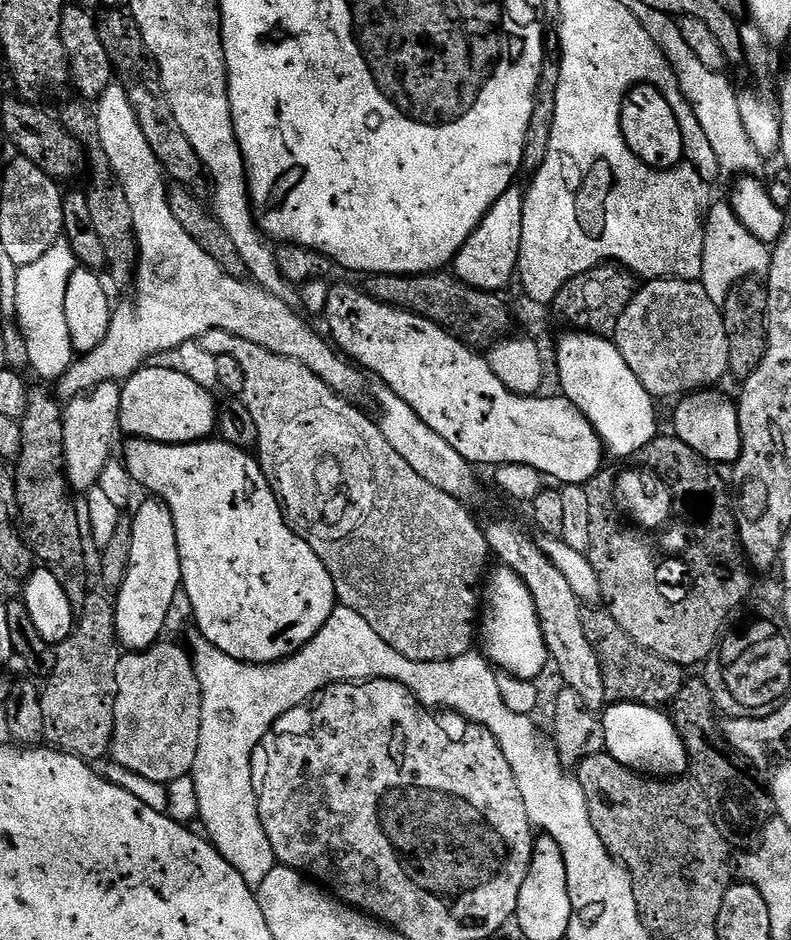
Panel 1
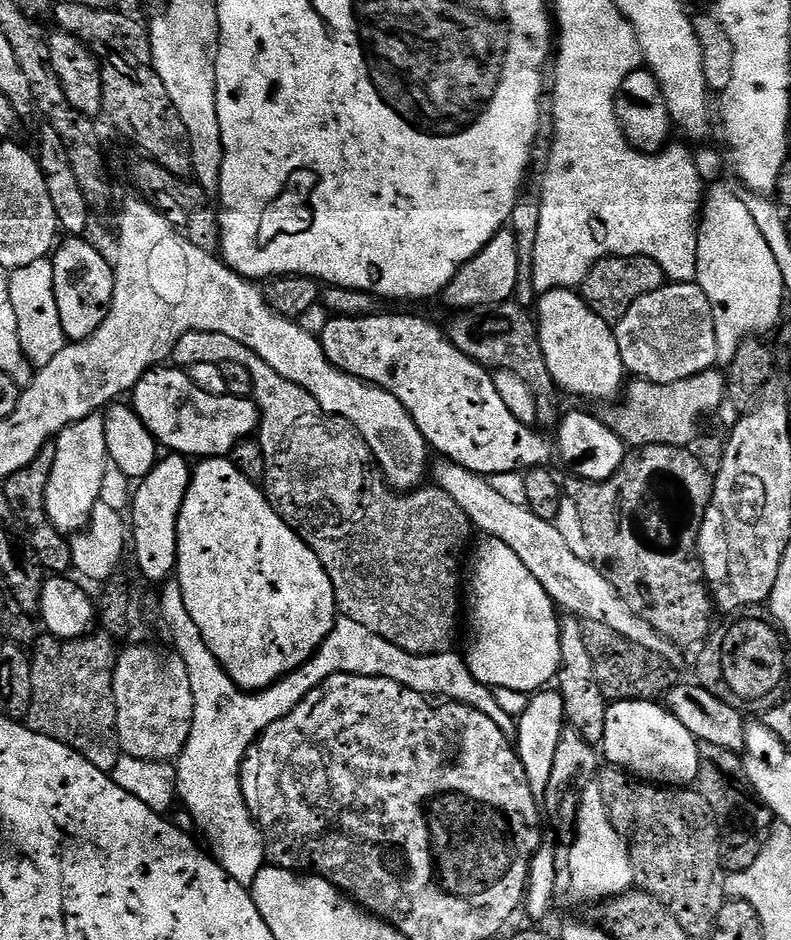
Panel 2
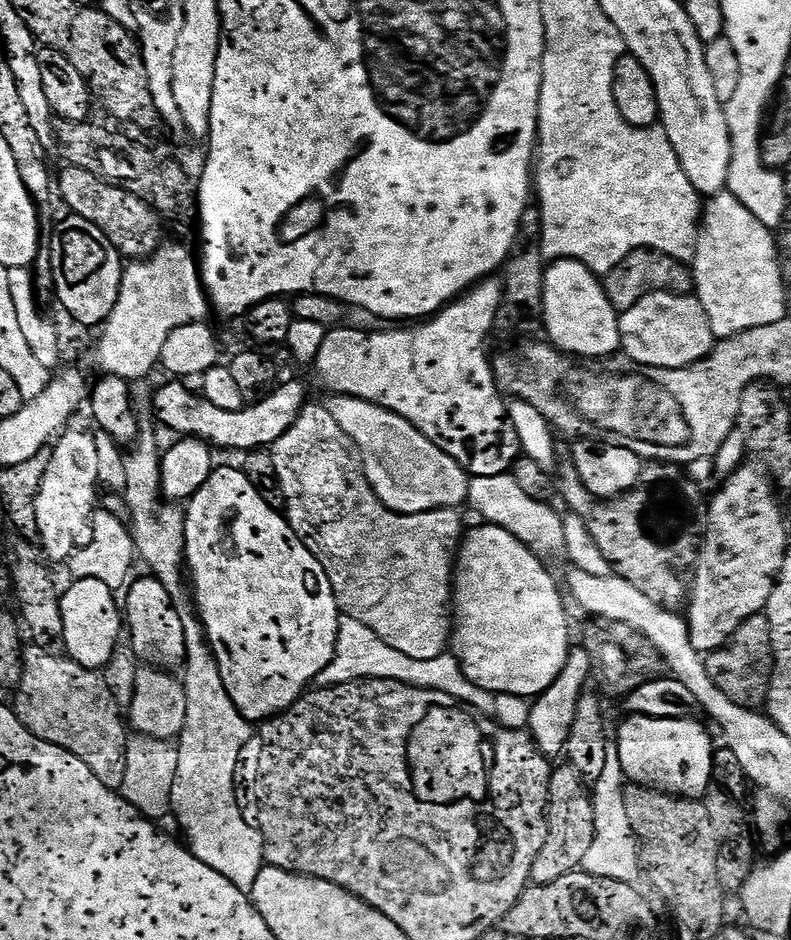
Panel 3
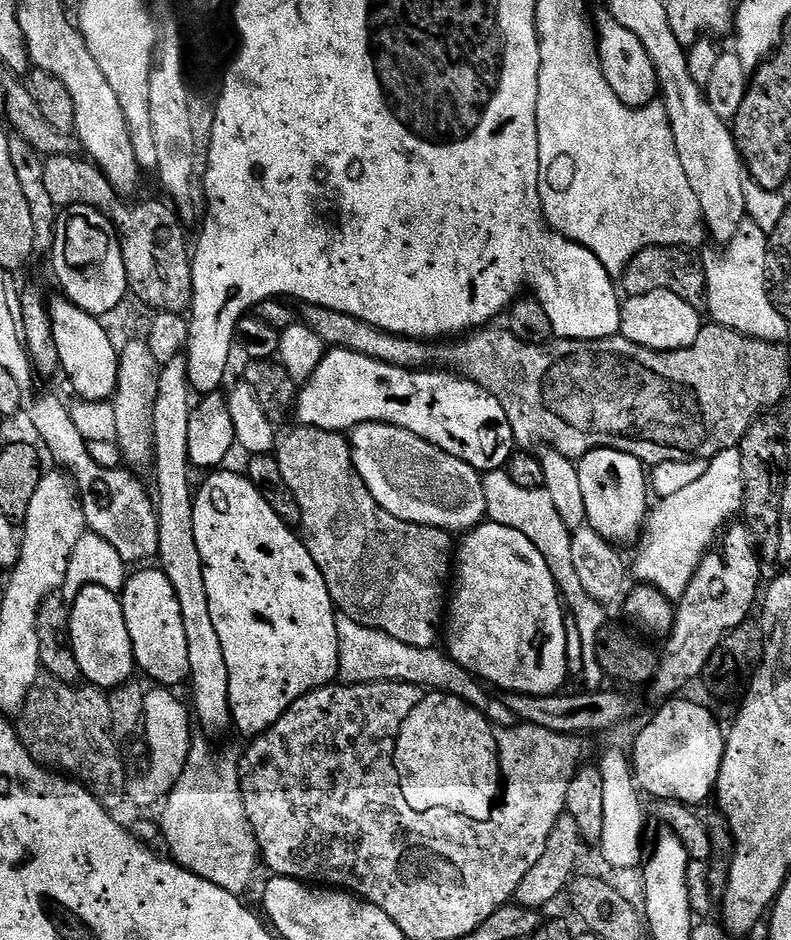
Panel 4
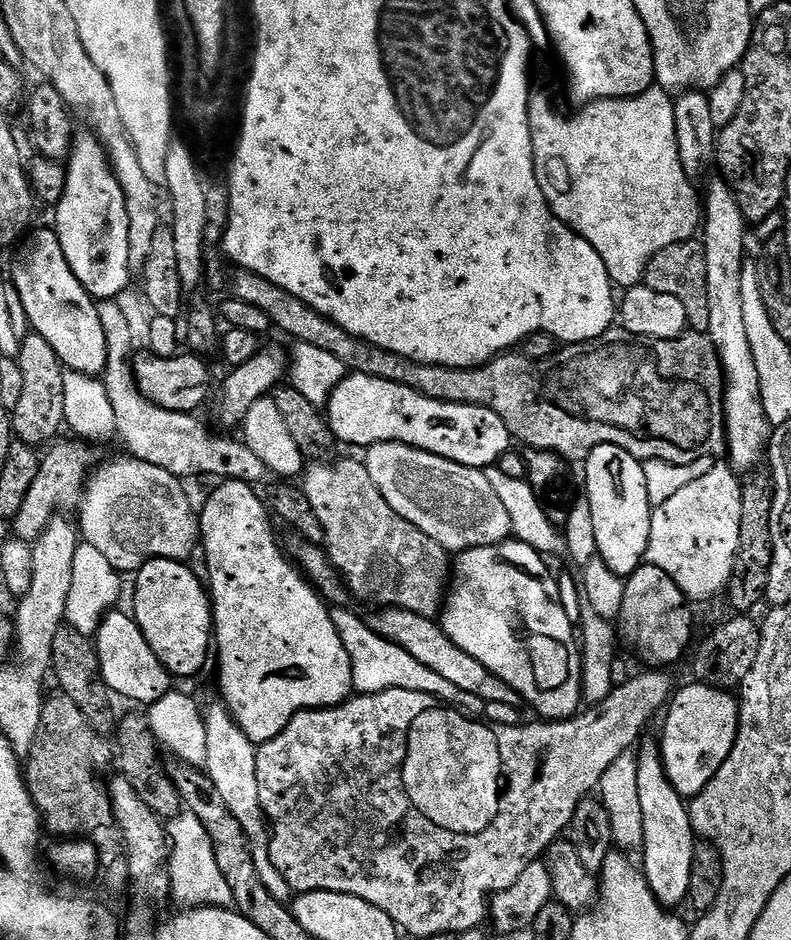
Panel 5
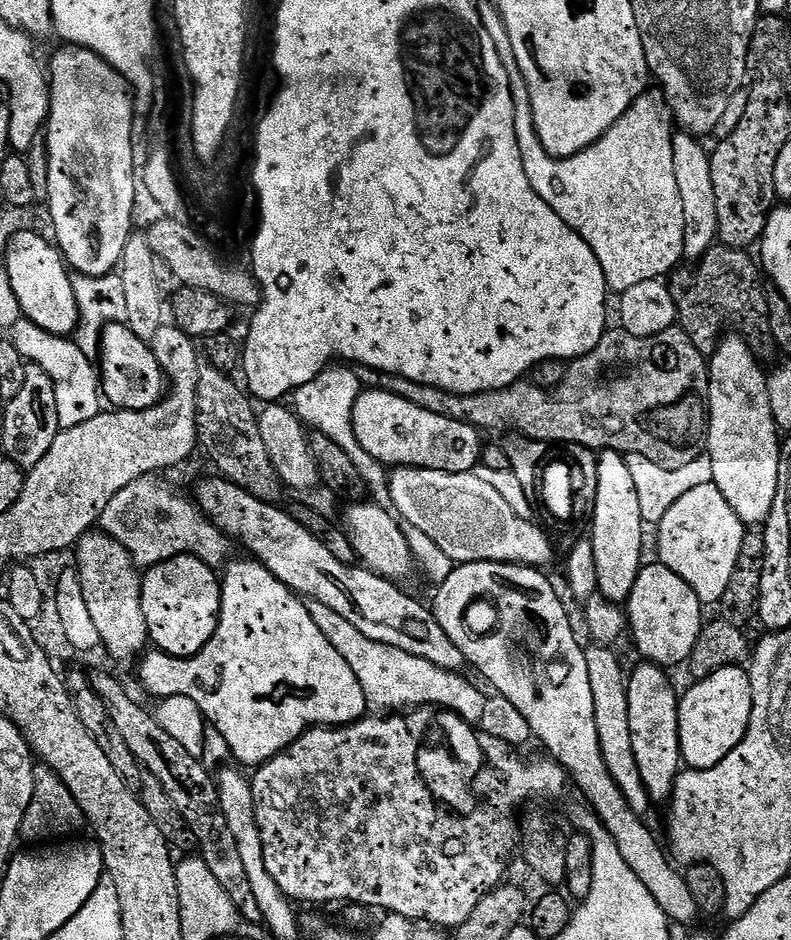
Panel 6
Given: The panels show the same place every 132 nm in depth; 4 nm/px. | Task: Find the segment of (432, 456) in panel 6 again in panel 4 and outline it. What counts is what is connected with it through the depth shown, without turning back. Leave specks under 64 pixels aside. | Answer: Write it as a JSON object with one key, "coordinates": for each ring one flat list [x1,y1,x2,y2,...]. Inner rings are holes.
{"coordinates":[[328,348,322,362,318,362,318,370,310,379,303,381,294,405,294,416,306,428,321,428,327,432,351,433,360,424,378,422,398,426,402,430,410,430,410,434,418,434,426,442,446,450,454,458,466,462,477,472,483,474,503,469,514,455,517,447,511,425,507,422,506,413,498,402,482,386,473,380,447,370,421,370,411,372,398,366,386,366,386,362,378,362,374,358,366,358,364,354,354,354,354,350,345,348]]}

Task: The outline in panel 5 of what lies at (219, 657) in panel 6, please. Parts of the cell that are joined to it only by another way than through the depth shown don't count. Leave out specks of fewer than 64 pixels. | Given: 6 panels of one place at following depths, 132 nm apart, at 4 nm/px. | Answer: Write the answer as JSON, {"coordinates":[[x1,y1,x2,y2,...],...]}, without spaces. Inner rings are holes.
{"coordinates":[[226,480,217,483,215,486,217,488,209,494,204,509,202,507,199,509,198,519,200,521,202,552,204,548,204,560,208,563,208,580,206,576,206,584,210,589,210,599,212,601,214,648,215,651,216,648,220,651,220,692,224,695,221,696,222,703,230,710,230,714,242,730,242,734,246,734,246,738,250,738,253,744,259,746,270,742,270,738,282,734,282,730,288,725,290,718,294,718,298,713,311,708,333,708,353,695,350,654,346,654,346,646,342,646,342,638,332,621,332,612,329,605,325,603,320,593,308,583,304,573,289,559,281,541,280,544,276,541,276,536,272,533,273,521,269,519,269,509,261,497,260,500,256,497,257,489,251,484,244,484,240,480],[120,611,109,612,94,637,96,658,100,663,100,676,109,693,117,697,118,695,125,696,126,699,133,700,136,704,150,706,170,691,174,680,170,673,161,666,158,657,150,650,135,619,127,611,126,613]]}

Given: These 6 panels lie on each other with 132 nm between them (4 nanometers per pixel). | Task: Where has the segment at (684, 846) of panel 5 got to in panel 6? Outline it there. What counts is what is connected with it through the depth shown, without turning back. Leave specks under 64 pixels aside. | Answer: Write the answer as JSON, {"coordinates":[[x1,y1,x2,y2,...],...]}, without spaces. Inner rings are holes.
{"coordinates":[[640,662,636,669,631,669,627,677,628,682,628,717,630,718,630,746,634,746,634,762,638,762,638,772,642,774,642,782,648,791,649,801,671,801,672,788,676,784,676,777,682,771,682,757,680,754,680,696,672,685,667,671,659,664]]}

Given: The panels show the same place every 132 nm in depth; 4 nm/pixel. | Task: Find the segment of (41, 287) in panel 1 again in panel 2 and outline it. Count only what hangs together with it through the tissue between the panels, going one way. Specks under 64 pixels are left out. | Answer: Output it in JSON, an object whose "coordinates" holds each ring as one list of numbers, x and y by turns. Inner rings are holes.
{"coordinates":[[51,259,30,262,30,266,11,269,10,299,18,317,18,338,22,338,22,350,33,369,54,362,58,350,62,350,66,337,62,330,62,318,58,314,58,298,54,294,54,266]]}

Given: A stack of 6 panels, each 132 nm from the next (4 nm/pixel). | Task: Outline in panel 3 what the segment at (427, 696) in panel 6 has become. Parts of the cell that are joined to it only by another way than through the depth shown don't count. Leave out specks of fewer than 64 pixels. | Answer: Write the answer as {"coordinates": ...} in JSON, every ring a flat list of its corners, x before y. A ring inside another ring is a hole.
{"coordinates":[[341,615,336,653,326,670,316,676,315,683,319,687,328,688,331,684,350,684,354,680,393,680,415,688,429,688,441,692,480,714,491,714,494,710,493,693,482,690,482,686,474,686,474,682,466,678,455,655,410,658,407,654,394,650,394,646,386,646,386,642,382,642,382,638,374,634,374,630,362,626,362,622,354,622,354,618]]}

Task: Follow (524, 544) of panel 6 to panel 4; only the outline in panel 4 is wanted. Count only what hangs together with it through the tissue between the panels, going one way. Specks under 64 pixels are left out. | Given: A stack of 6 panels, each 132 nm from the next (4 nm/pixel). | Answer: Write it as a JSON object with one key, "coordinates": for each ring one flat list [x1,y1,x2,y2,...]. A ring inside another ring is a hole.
{"coordinates":[[370,422,350,433,352,461,370,494,394,518,464,534,485,523,486,494,481,473,438,446,398,426]]}

